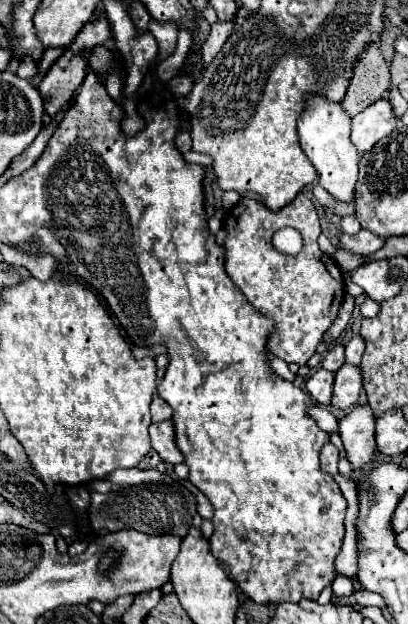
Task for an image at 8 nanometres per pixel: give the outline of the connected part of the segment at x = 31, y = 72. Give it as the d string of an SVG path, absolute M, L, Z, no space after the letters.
M26 58L26 60L22 60L22 62L18 64L16 74L18 74L20 78L30 80L30 78L34 78L34 76L38 74L38 64L36 64L32 58Z

